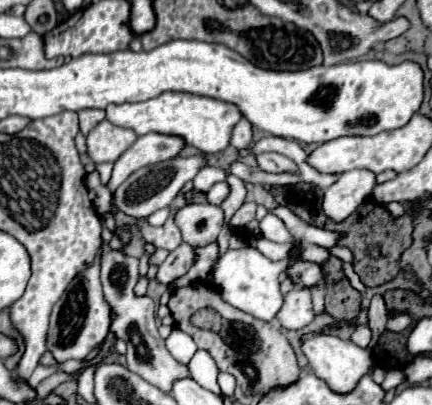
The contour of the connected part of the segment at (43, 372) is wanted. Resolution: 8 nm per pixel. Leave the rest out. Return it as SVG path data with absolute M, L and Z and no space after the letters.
M58 364L57 366L44 366L44 365L39 365L31 375L31 377L28 380L29 385L32 388L36 388L36 386L45 378L49 377L53 373L57 371L62 371L63 370L57 370L61 364Z

